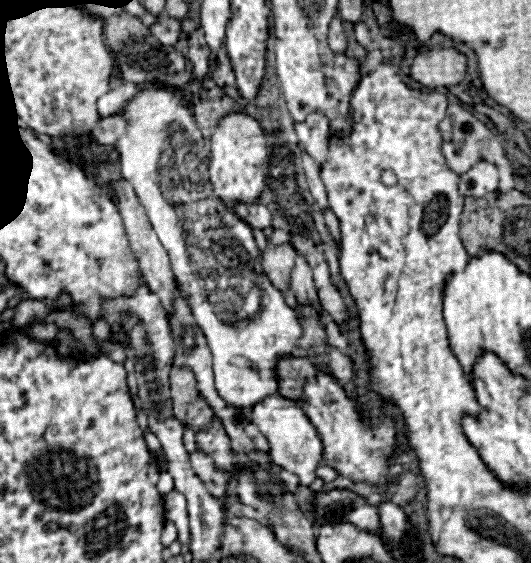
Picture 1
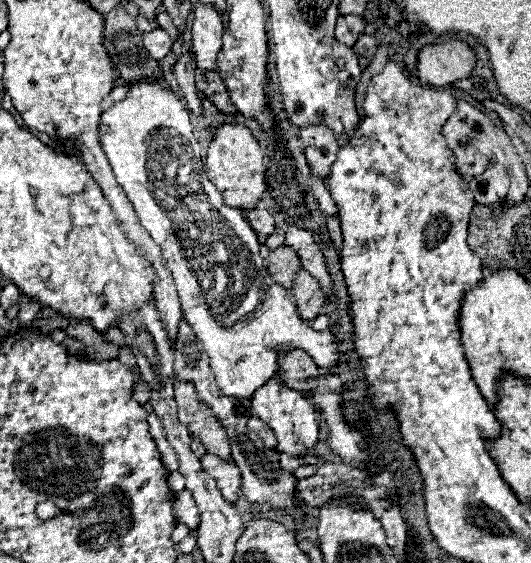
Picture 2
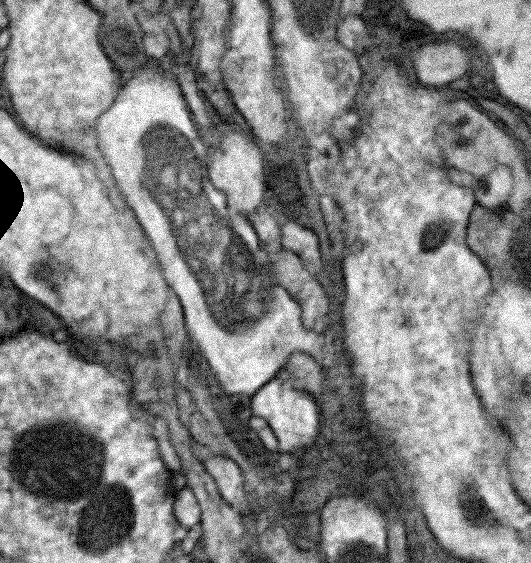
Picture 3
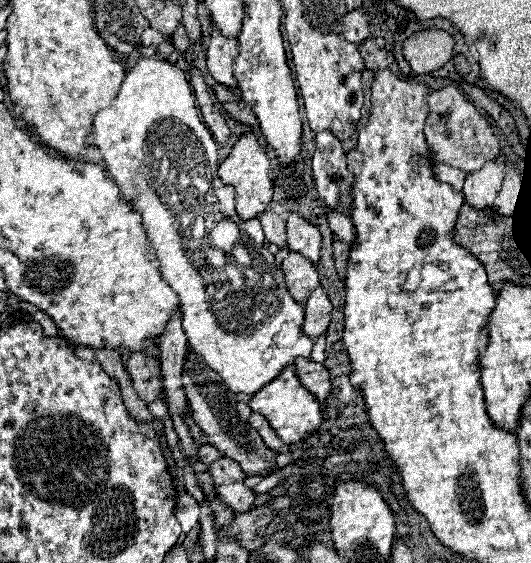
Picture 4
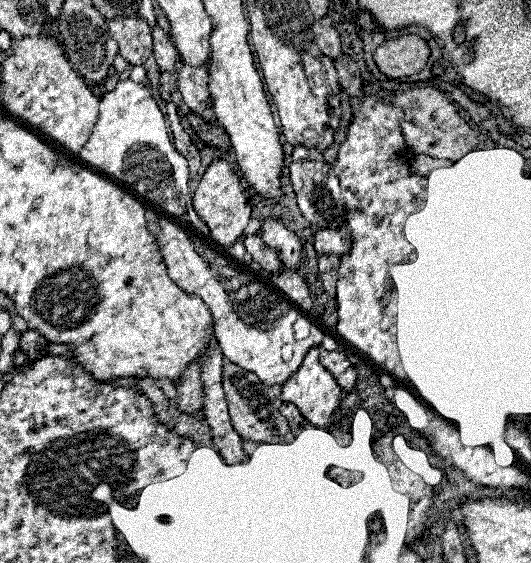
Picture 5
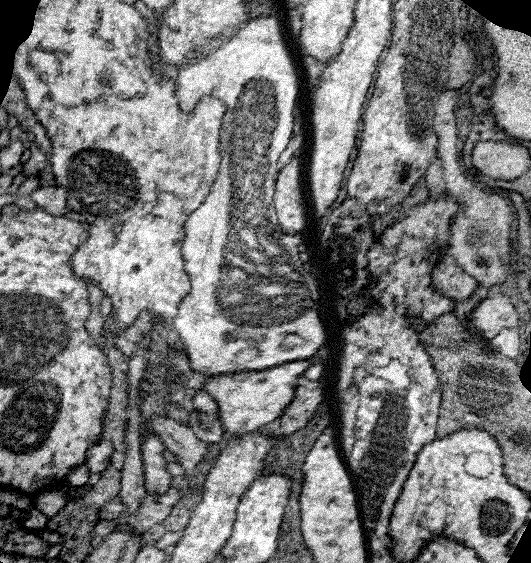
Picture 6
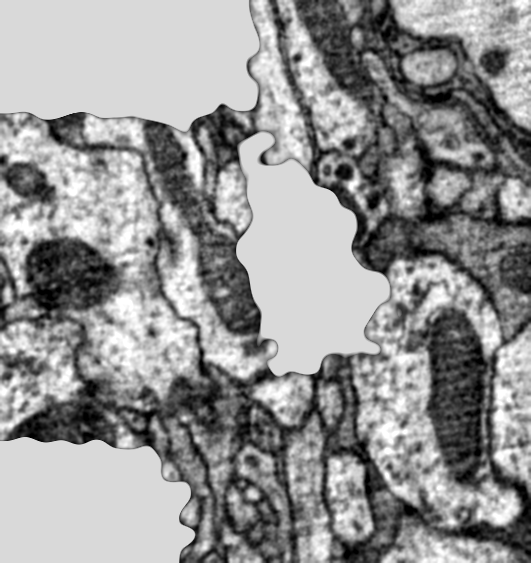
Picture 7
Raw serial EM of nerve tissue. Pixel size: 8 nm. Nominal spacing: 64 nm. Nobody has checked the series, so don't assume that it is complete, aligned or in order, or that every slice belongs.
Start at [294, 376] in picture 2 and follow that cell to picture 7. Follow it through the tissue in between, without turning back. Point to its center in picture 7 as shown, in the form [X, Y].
[329, 400]

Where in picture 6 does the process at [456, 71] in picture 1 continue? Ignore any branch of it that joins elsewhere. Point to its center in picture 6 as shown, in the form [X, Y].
[503, 161]

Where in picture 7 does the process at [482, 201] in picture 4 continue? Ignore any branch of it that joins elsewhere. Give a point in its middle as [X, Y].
[517, 200]

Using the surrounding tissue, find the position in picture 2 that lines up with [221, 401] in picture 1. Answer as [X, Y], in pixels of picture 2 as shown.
[223, 400]

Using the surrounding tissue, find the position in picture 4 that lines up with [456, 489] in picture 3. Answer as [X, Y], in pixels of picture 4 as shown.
[458, 494]

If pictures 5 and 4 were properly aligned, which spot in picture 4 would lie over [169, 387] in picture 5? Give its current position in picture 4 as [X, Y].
[134, 375]

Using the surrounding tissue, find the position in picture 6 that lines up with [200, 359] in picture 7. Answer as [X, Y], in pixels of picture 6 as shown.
[175, 321]

